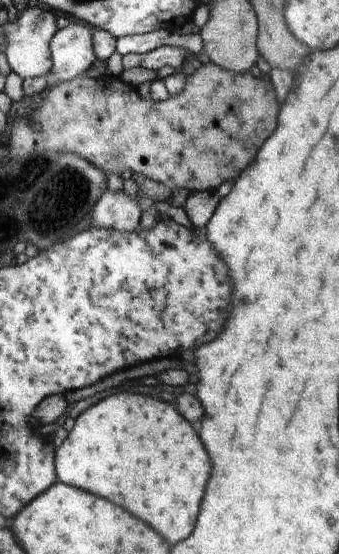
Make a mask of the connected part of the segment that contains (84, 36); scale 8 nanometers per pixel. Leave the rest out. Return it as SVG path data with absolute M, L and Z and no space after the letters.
M79 21L59 28L50 41L50 56L53 60L52 71L59 81L83 76L96 60L92 29Z

